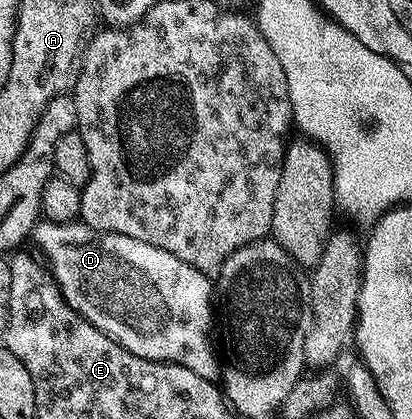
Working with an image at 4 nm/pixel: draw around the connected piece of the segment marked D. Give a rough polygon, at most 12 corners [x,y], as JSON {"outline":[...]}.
{"outline":[[40,222],[64,301],[210,381],[214,284],[158,246]]}

